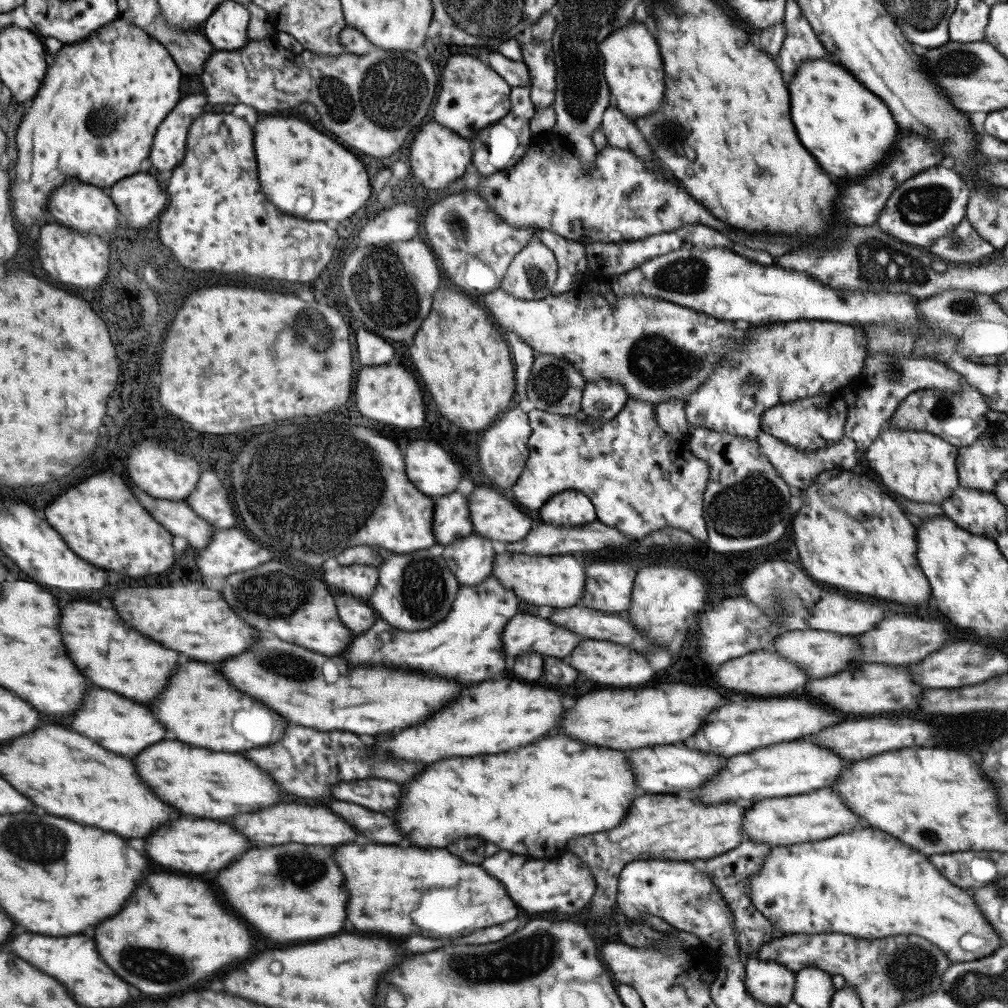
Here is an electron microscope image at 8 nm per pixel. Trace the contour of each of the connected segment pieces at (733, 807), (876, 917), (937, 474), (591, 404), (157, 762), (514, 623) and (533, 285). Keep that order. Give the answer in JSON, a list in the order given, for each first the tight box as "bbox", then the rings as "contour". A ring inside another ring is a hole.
[{"bbox":[564,794,749,920],"contour":[[[653,794],[653,796],[639,796],[635,798],[629,808],[627,816],[615,825],[615,828],[605,832],[596,832],[590,835],[578,836],[566,843],[564,852],[576,856],[583,864],[587,864],[587,869],[596,881],[596,891],[589,899],[589,918],[591,920],[601,920],[613,912],[616,905],[616,884],[618,883],[618,874],[625,867],[625,864],[633,860],[683,860],[698,861],[703,863],[713,856],[721,856],[729,850],[735,849],[737,844],[745,841],[742,834],[742,816],[749,808],[744,802],[720,802],[719,804],[702,804],[698,800],[689,800],[689,798],[679,798],[679,796],[667,796],[667,794]]]},{"bbox":[748,828,1002,963],"contour":[[[851,828],[835,836],[788,846],[771,847],[761,870],[749,876],[748,899],[751,905],[777,930],[790,934],[846,934],[852,938],[883,938],[897,934],[917,934],[934,944],[951,963],[971,962],[989,956],[1002,946],[1000,938],[991,930],[981,911],[969,898],[969,892],[945,880],[927,857],[896,840],[894,836],[871,830]],[[963,934],[973,934],[985,940],[977,950],[963,950],[959,940]]]},{"bbox":[864,423,958,505],"contour":[[[884,423],[877,438],[867,447],[864,453],[870,472],[877,474],[878,482],[886,492],[894,492],[906,500],[925,504],[940,505],[951,497],[951,493],[958,487],[955,459],[958,447],[941,440],[938,436],[927,432],[899,431],[891,429]]]},{"bbox":[580,381,627,421],"contour":[[[585,381],[580,410],[597,421],[609,421],[621,410],[627,399],[625,389],[618,382]]]},{"bbox":[131,740,283,818],"contour":[[[161,740],[143,748],[131,758],[137,776],[145,782],[161,802],[167,802],[181,814],[193,814],[197,818],[227,818],[239,812],[253,812],[283,800],[283,794],[271,778],[267,778],[249,760],[227,754],[209,752],[205,748],[187,748],[187,744]]]},{"bbox":[502,614,581,658],"contour":[[[529,614],[513,616],[502,632],[502,649],[507,658],[515,658],[523,652],[537,652],[542,656],[563,658],[581,640],[573,632],[555,628],[547,620]]]},{"bbox":[501,240,556,300],"contour":[[[531,240],[511,259],[501,287],[509,296],[539,300],[550,294],[556,279],[554,254],[540,240]]]}]

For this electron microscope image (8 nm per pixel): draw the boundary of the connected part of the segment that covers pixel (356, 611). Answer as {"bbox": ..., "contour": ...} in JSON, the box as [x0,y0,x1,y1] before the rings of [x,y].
{"bbox":[335,592,375,634],"contour":[[[335,592],[335,606],[337,606],[337,614],[339,614],[339,620],[343,622],[343,626],[347,626],[347,630],[351,634],[361,634],[365,630],[369,630],[369,626],[373,626],[375,622],[375,616],[373,616],[373,610],[367,608],[363,602],[351,598],[349,595],[337,594]]]}

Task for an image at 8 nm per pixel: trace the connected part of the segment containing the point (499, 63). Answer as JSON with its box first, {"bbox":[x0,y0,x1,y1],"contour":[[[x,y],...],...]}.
{"bbox":[479,50,530,88],"contour":[[[485,50],[479,56],[486,58],[491,70],[494,70],[511,88],[529,86],[530,78],[525,63],[507,59],[497,50]]]}

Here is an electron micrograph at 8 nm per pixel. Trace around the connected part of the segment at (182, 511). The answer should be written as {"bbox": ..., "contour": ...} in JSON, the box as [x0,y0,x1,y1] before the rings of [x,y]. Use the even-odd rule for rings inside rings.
{"bbox":[149,500,211,548],"contour":[[[153,500],[149,514],[173,536],[181,536],[193,548],[203,548],[211,536],[211,526],[199,518],[185,502]]]}

